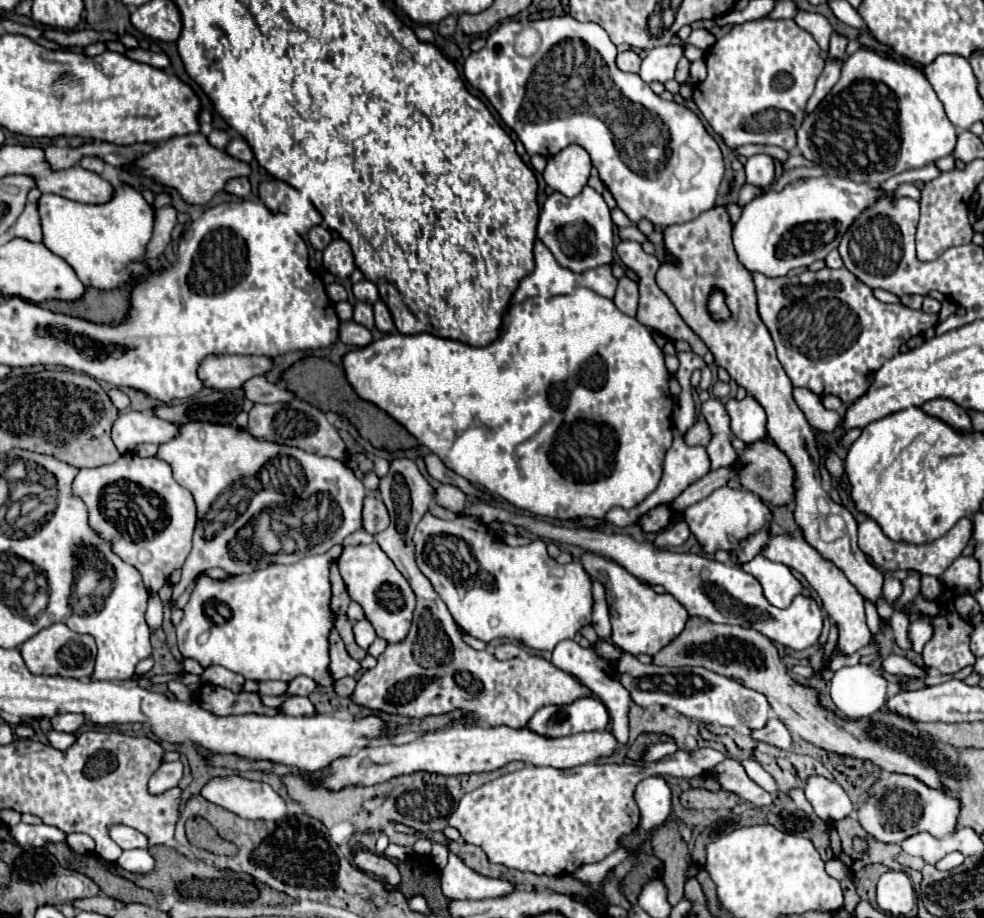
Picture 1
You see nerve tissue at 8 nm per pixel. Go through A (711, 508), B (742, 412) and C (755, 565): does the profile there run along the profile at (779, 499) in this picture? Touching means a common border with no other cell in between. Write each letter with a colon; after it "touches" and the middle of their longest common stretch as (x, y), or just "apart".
A: touches (756, 494)
B: touches (757, 441)
C: apart

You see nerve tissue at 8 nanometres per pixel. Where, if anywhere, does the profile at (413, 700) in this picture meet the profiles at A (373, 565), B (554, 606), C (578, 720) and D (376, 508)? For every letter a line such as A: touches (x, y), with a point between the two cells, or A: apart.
A: touches (406, 581)
B: touches (427, 577)
C: touches (556, 705)
D: touches (387, 512)

